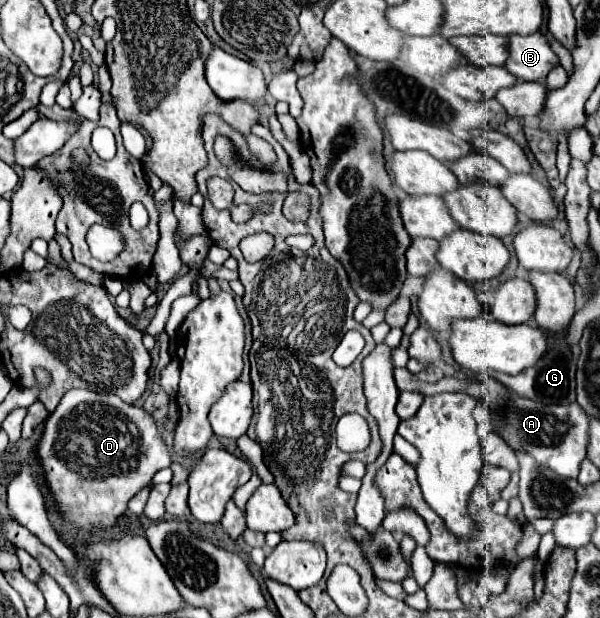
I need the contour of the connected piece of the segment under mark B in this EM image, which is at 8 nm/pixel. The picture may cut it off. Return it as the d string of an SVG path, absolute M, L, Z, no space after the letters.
M541 32L529 36L509 36L509 58L505 68L517 76L517 80L543 80L557 64L557 54L551 50Z

